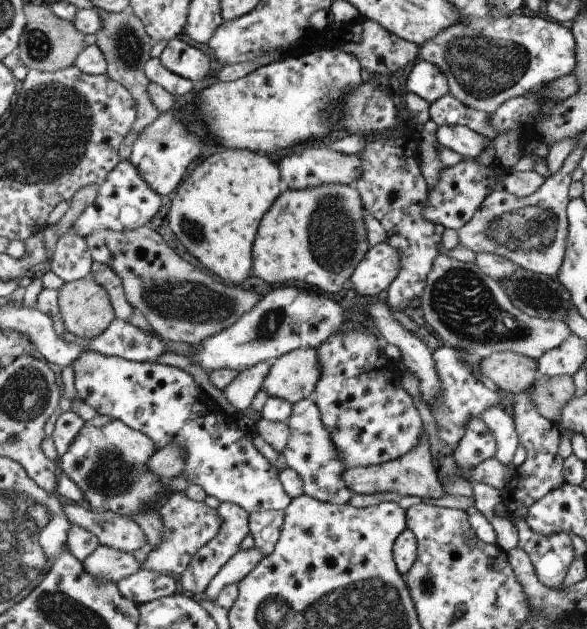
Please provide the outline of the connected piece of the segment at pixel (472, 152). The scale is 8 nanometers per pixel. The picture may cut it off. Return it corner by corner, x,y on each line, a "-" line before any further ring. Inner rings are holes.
443,125
437,128
437,141
440,145
453,149
464,158
476,158
486,145
487,137
465,125

